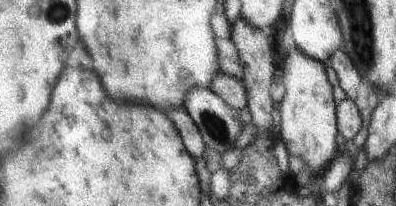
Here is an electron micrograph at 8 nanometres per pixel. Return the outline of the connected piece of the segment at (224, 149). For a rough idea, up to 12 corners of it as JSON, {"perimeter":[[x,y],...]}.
{"perimeter":[[211,88],[188,90],[186,108],[209,148],[235,148],[240,110]]}

